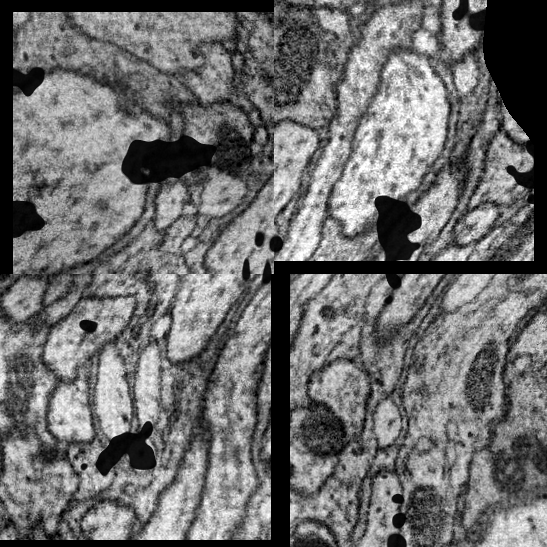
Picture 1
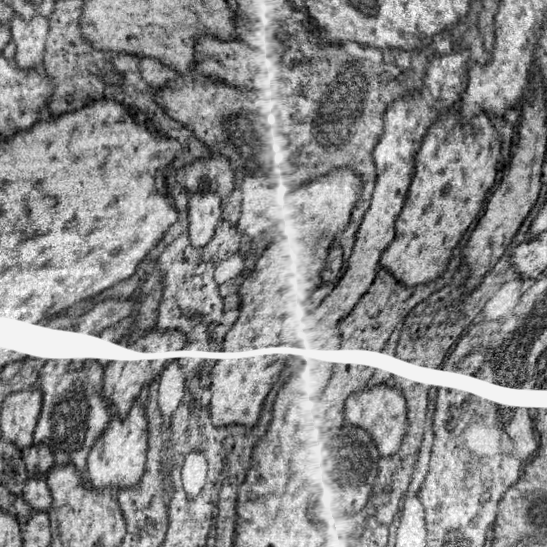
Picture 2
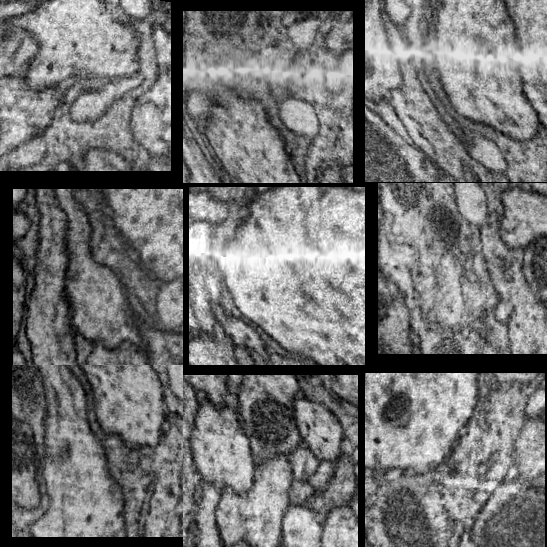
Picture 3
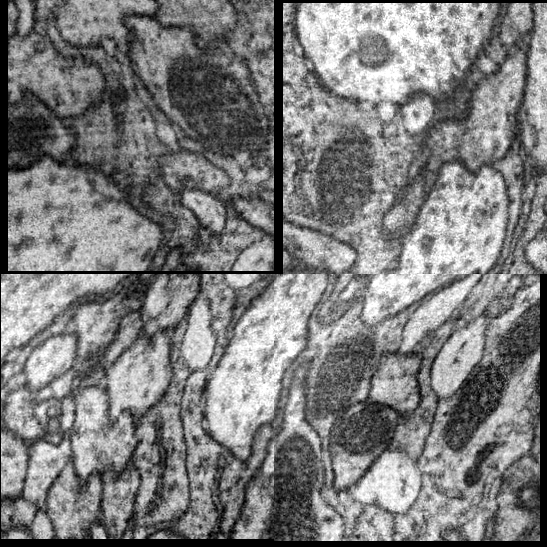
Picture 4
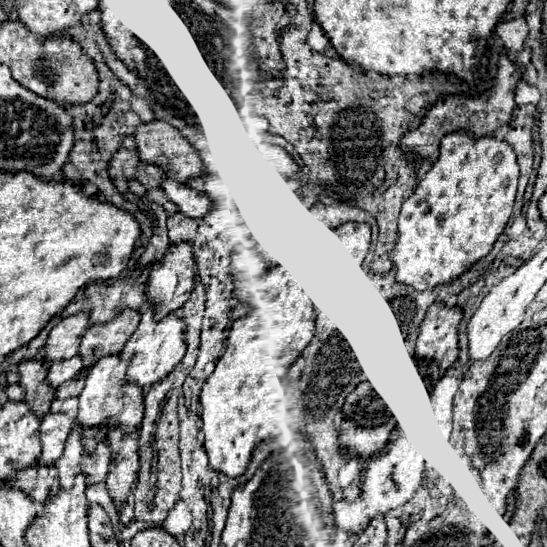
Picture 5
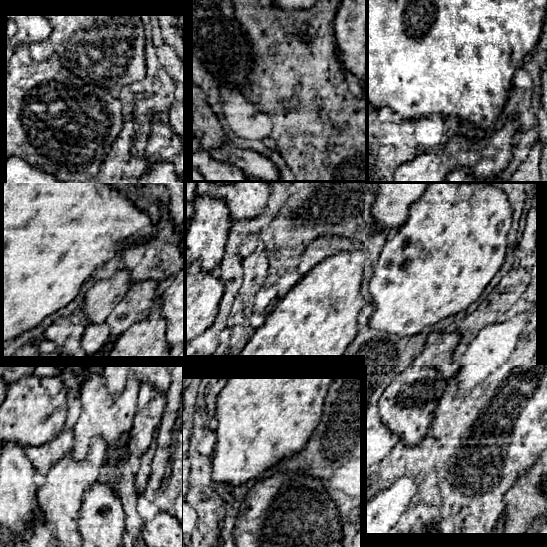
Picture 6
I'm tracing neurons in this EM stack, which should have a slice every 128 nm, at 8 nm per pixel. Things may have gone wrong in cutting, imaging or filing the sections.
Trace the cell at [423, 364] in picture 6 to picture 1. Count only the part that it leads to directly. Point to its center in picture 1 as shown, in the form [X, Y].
[342, 386]

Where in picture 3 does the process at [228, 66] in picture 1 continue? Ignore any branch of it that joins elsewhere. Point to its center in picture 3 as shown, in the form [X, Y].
[539, 446]

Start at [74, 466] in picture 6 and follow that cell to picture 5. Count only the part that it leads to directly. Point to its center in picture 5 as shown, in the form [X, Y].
[60, 541]

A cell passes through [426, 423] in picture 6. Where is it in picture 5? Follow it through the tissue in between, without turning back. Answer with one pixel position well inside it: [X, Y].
[371, 413]

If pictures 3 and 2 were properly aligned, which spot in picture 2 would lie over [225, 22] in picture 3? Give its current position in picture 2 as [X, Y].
[330, 162]

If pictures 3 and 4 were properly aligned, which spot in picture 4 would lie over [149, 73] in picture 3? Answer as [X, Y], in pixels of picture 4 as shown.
[56, 49]

